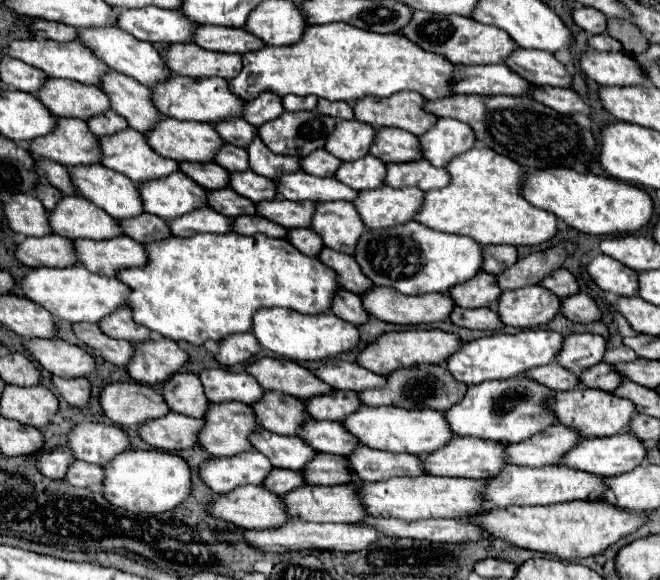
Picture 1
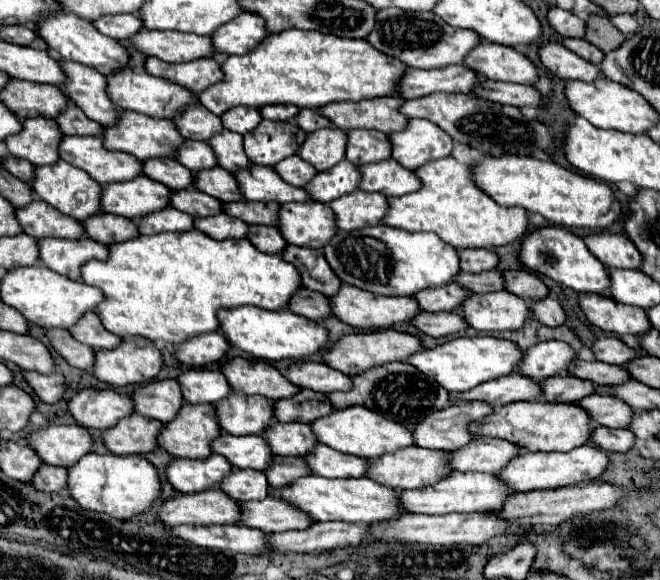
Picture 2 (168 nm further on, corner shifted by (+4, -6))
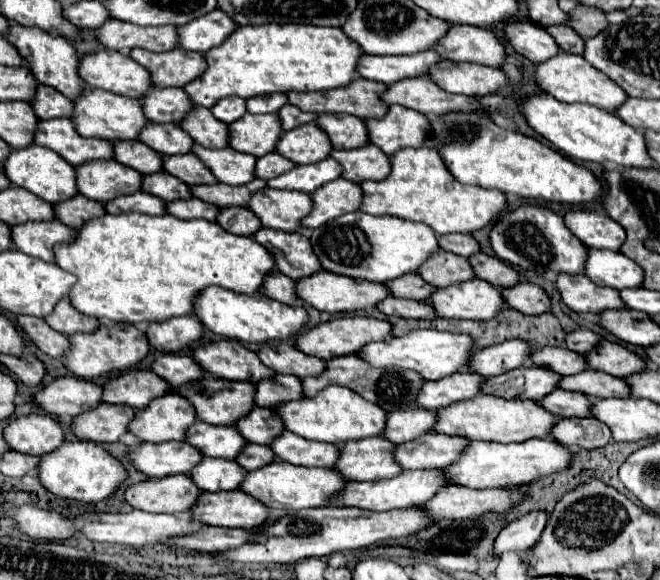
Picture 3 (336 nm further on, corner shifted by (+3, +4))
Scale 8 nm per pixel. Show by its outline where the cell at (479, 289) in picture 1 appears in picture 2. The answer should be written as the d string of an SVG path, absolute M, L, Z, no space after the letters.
M456 282L442 286L442 288L434 288L434 290L424 290L422 294L416 294L414 298L418 300L420 308L426 312L452 312L452 310L460 310L464 300L472 296L472 290L466 290L464 286L458 286Z

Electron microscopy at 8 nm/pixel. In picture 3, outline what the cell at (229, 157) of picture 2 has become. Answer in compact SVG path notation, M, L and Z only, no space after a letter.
M195 106L195 112L179 124L197 144L205 148L225 148L227 146L227 124L215 120L207 108Z

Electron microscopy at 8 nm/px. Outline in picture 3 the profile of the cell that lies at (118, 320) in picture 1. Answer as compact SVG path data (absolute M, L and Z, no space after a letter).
M59 300L51 316L45 316L45 320L51 328L55 328L57 332L63 332L65 336L71 336L75 332L93 332L99 326L95 318L77 312L67 300Z

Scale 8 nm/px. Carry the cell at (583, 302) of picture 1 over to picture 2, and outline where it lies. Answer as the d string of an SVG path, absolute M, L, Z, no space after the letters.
M548 296L546 300L540 300L536 304L532 304L532 316L536 320L540 320L542 324L546 326L562 326L566 324L568 316L566 316L566 310L560 306L560 302L552 296Z

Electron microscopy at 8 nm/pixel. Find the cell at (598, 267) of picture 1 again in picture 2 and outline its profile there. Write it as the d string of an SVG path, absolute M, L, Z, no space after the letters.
M546 226L546 228L532 230L522 240L520 260L532 272L544 274L544 276L548 276L548 278L552 278L552 280L556 280L556 282L580 292L580 294L588 294L588 292L602 294L602 292L610 290L610 272L608 272L608 268L604 268L598 262L598 258L594 258L590 254L590 250L588 250L588 246L584 244L582 238L574 236L566 228Z

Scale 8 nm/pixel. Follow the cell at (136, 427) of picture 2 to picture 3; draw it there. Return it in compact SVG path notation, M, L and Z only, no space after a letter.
M99 404L97 408L83 412L73 418L71 428L79 440L89 442L117 442L121 434L127 432L129 420L135 410L123 404Z

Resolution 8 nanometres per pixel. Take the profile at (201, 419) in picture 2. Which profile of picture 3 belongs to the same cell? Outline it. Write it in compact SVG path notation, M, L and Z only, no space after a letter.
M165 394L161 398L151 400L147 408L139 410L127 428L133 436L137 436L143 442L169 442L169 440L183 440L183 434L195 420L197 420L195 410L187 400L183 400L177 394Z

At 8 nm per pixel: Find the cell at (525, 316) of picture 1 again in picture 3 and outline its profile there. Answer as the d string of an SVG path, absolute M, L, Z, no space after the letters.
M473 278L467 282L437 288L427 300L439 318L491 320L503 306L501 290L485 280Z

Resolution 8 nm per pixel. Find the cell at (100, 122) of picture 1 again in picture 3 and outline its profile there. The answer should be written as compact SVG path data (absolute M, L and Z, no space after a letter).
M43 84L37 86L31 108L33 108L35 116L41 120L71 118L71 114L73 114L73 102L67 100L61 92L55 92L55 88L43 86Z

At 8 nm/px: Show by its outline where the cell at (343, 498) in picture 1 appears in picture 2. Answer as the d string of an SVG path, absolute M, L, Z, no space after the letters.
M268 496L262 502L242 502L244 516L240 520L242 526L266 530L272 532L286 532L286 530L304 530L314 520L306 516L304 510L298 510L292 506L292 502L286 502L284 498Z

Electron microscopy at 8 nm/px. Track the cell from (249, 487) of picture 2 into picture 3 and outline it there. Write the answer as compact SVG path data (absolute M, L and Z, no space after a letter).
M203 460L189 472L191 480L205 492L235 490L245 476L245 470L235 460Z

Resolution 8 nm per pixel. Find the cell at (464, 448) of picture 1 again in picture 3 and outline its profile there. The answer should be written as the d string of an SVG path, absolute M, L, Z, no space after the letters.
M381 436L367 440L351 440L351 444L339 446L339 458L333 466L345 480L383 480L393 478L401 468L393 460L393 448L389 440Z

